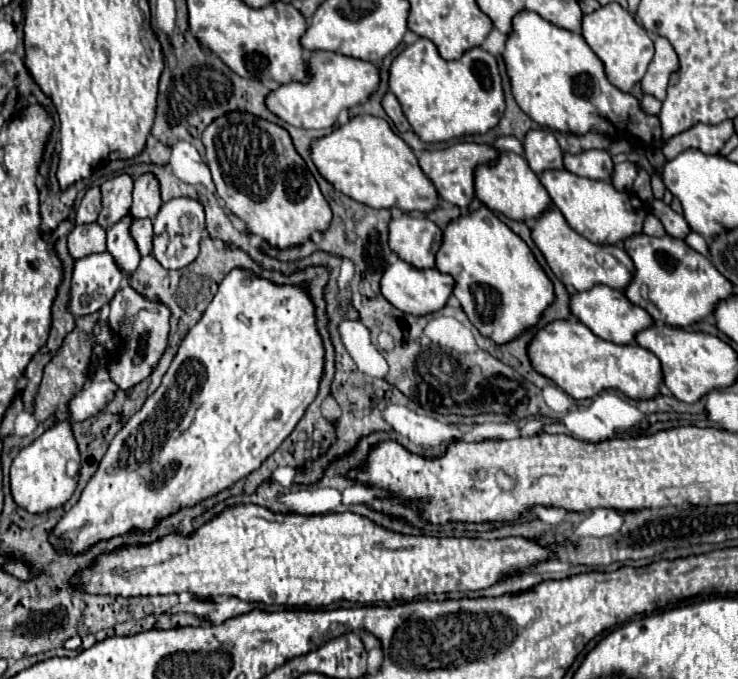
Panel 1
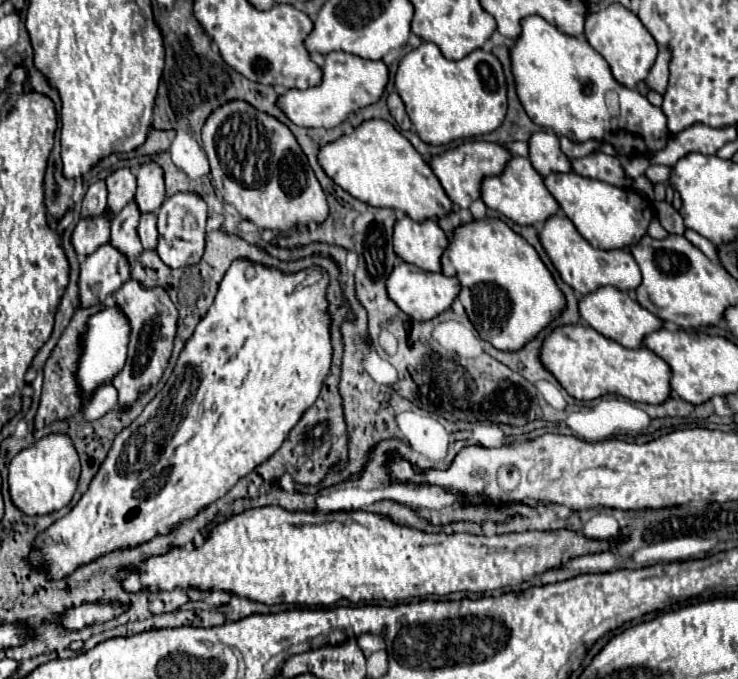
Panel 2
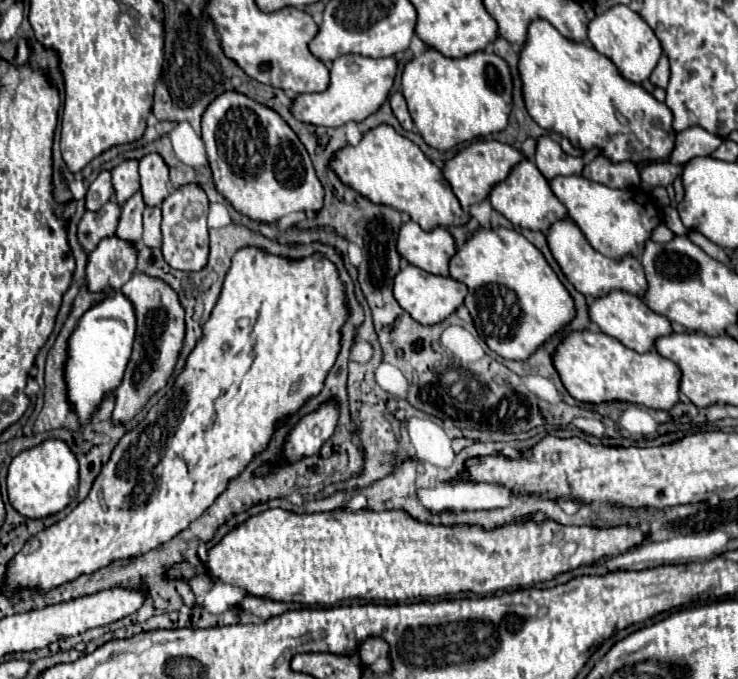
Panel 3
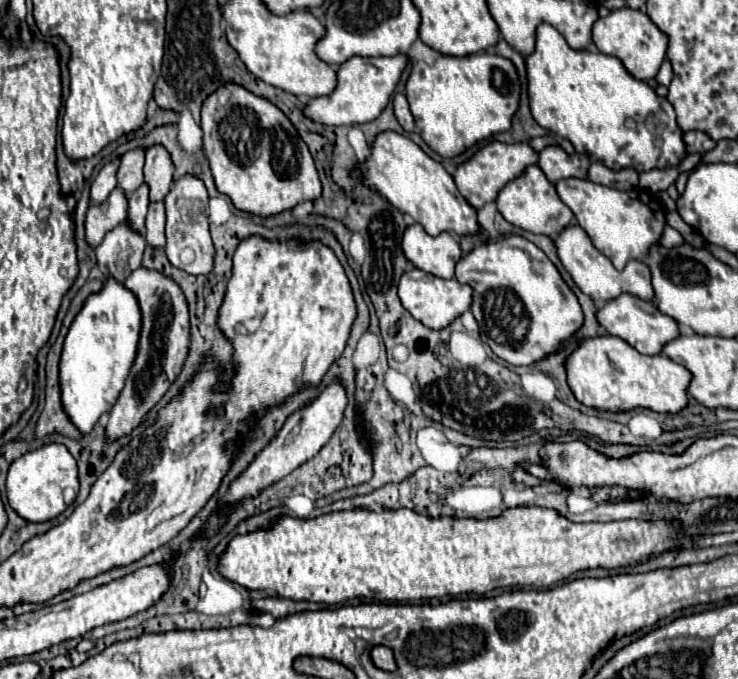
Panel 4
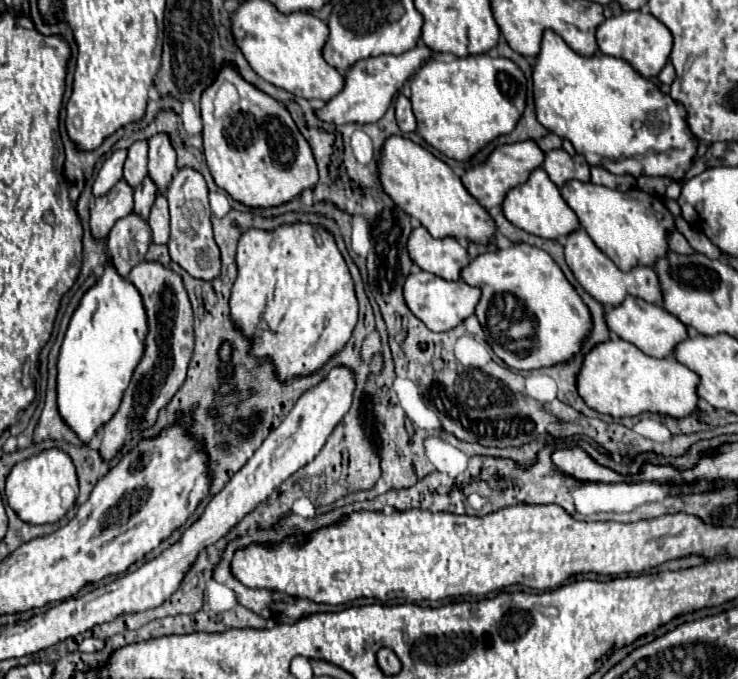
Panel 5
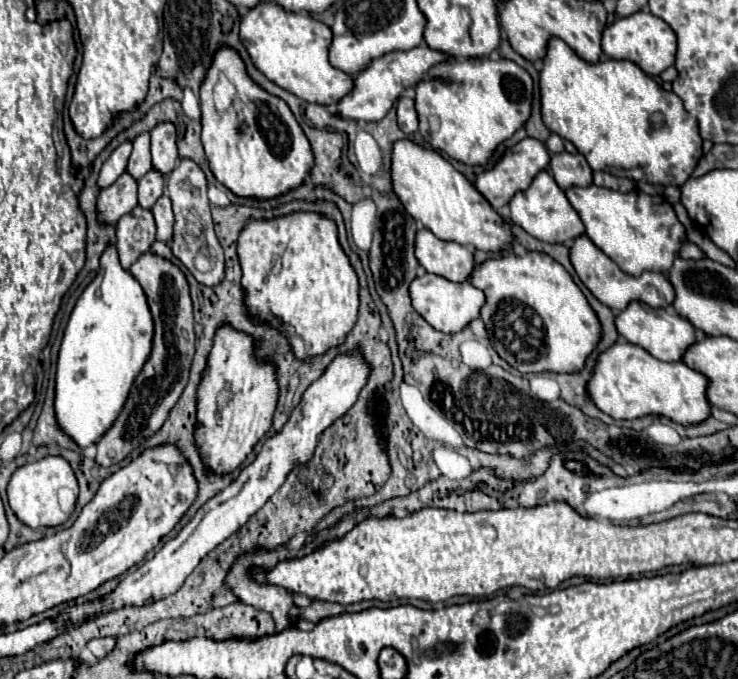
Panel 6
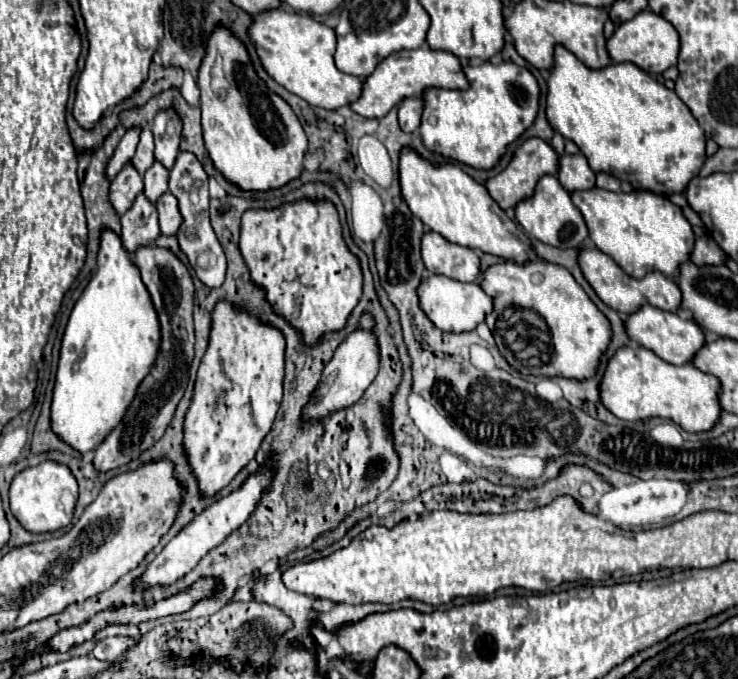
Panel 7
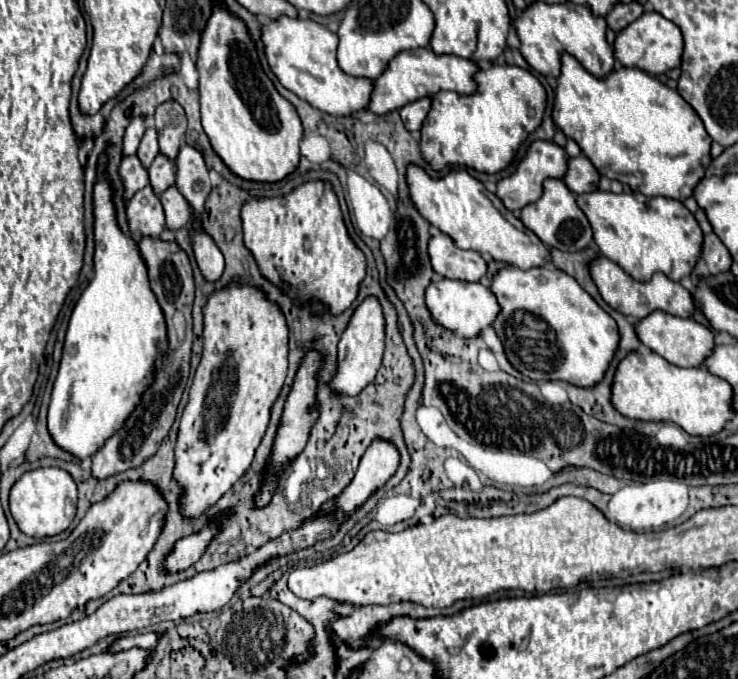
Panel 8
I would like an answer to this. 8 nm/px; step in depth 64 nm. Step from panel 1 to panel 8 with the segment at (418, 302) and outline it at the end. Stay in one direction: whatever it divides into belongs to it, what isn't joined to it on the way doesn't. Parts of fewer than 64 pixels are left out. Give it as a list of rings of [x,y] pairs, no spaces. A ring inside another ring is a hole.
[[[434,278],[430,282],[430,286],[426,288],[426,306],[436,324],[444,326],[446,330],[462,338],[476,336],[482,328],[490,326],[492,316],[500,312],[500,306],[496,304],[496,296],[492,296],[492,292],[480,282],[462,282],[462,280],[448,280],[448,278]]]

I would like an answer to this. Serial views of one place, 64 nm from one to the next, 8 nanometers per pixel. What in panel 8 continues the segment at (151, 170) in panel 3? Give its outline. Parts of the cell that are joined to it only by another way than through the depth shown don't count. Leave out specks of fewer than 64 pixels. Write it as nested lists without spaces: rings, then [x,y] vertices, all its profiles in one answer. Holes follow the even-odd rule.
[[[168,102],[156,108],[156,132],[158,132],[158,146],[160,154],[168,160],[178,156],[184,132],[186,132],[186,116],[180,104]]]

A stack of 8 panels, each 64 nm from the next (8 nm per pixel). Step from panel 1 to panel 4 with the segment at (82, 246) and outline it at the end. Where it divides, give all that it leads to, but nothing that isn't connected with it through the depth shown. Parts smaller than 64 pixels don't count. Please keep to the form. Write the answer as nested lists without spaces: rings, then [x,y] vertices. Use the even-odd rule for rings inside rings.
[[[114,188],[112,194],[106,198],[106,202],[88,208],[84,220],[88,246],[96,248],[112,228],[120,226],[126,220],[126,204],[128,198],[124,196],[124,192],[120,188]]]

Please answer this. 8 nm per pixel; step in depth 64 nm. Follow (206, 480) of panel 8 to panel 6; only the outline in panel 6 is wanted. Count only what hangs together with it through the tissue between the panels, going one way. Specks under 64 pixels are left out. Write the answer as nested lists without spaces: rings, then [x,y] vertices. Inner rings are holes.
[[[220,328],[220,332],[216,332],[212,356],[208,358],[208,368],[198,388],[198,410],[196,410],[198,418],[196,440],[200,444],[200,450],[206,454],[210,470],[226,474],[232,472],[246,458],[252,446],[268,432],[272,414],[276,410],[276,400],[278,400],[278,384],[274,378],[274,366],[270,362],[260,362],[252,356],[252,340],[248,336],[232,328]]]

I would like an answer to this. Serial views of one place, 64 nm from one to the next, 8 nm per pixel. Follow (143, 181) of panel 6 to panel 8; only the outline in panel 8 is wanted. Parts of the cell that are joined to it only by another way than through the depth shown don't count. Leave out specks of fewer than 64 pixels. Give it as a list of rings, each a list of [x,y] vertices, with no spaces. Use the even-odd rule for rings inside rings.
[[[158,154],[152,166],[148,168],[148,178],[154,194],[162,194],[166,188],[174,184],[174,164]]]

